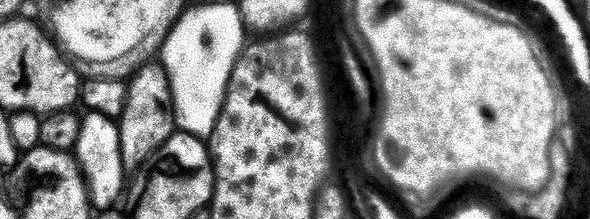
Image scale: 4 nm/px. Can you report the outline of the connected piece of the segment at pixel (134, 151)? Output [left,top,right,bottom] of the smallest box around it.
[118,63,177,174]

